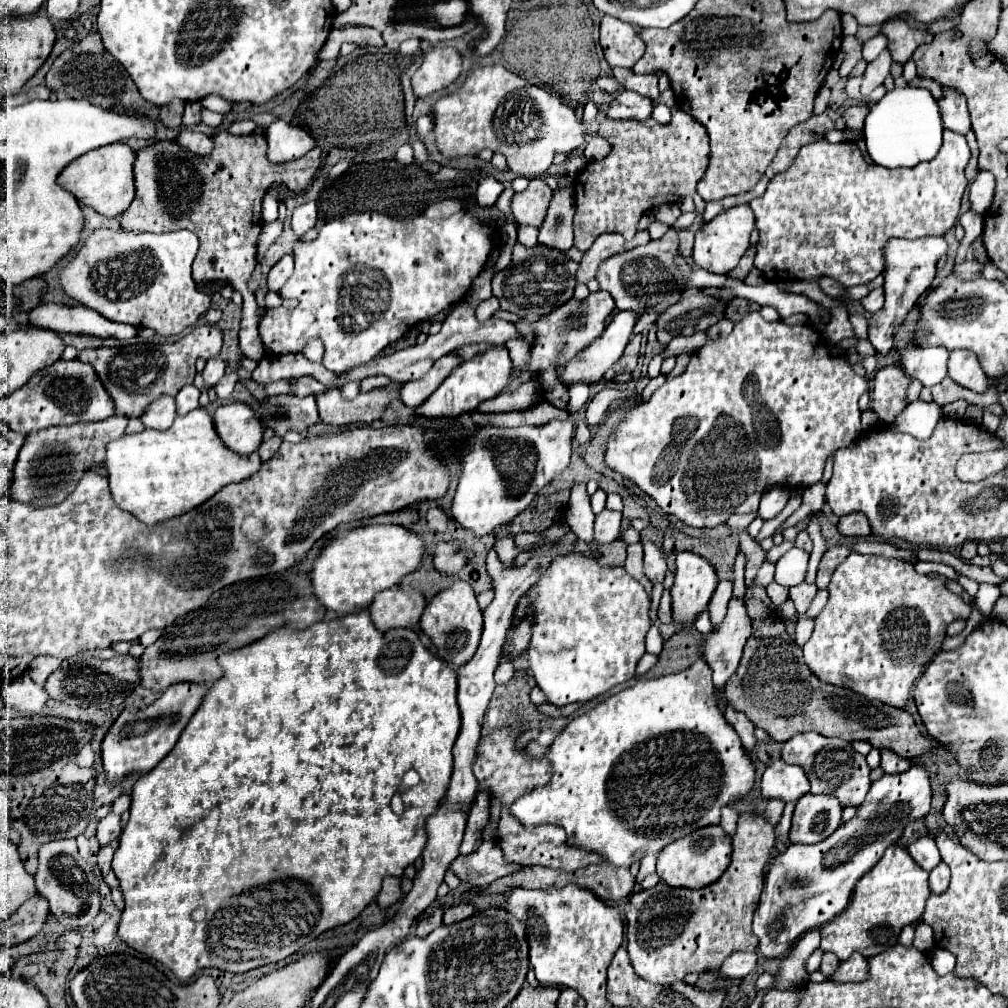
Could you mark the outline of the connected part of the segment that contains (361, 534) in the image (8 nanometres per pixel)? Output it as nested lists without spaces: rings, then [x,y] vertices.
[[[366,525],[366,527],[354,529],[338,529],[312,563],[310,581],[312,581],[314,595],[328,611],[334,611],[340,615],[356,613],[362,607],[370,605],[370,601],[374,599],[376,593],[398,585],[406,573],[414,571],[420,565],[422,547],[424,547],[422,539],[416,533],[412,533],[400,525]]]

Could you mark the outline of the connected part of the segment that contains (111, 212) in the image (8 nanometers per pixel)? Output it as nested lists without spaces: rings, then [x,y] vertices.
[[[112,143],[84,153],[82,157],[68,163],[58,175],[58,183],[76,195],[80,205],[88,205],[100,215],[116,217],[128,209],[134,199],[134,163],[136,153],[126,143]]]

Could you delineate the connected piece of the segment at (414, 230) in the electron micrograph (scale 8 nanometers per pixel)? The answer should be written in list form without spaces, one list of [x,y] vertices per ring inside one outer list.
[[[466,210],[446,219],[416,215],[396,221],[378,211],[352,213],[332,219],[320,229],[314,241],[296,243],[292,251],[296,267],[284,285],[284,295],[296,297],[298,305],[294,309],[280,305],[264,311],[258,323],[264,349],[268,355],[300,353],[308,341],[320,339],[326,349],[326,369],[350,371],[352,367],[374,359],[380,351],[384,351],[384,347],[388,347],[388,343],[402,339],[412,325],[428,321],[464,299],[472,281],[488,261],[490,249],[492,239],[488,227]]]

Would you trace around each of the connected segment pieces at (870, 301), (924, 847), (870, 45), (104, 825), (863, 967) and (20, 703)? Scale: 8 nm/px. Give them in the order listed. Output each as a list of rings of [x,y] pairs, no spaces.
[[[872,289],[866,297],[864,297],[864,307],[872,313],[876,313],[878,309],[882,309],[882,303],[884,303],[884,295],[882,295],[882,289]]]
[[[928,835],[928,837],[920,837],[920,839],[916,839],[914,843],[910,843],[908,847],[908,853],[912,855],[912,859],[920,865],[920,867],[924,867],[926,871],[932,871],[942,859],[940,859],[940,851],[938,851],[938,847],[936,847],[936,843],[934,843],[934,839]]]
[[[876,35],[872,39],[868,39],[864,43],[864,49],[862,49],[862,57],[866,61],[874,61],[876,55],[880,55],[884,49],[888,47],[888,37],[886,35]]]
[[[108,813],[102,821],[98,821],[98,843],[102,847],[108,845],[118,835],[120,835],[120,817],[116,817],[114,813]]]
[[[854,953],[850,959],[840,963],[840,967],[832,975],[832,979],[838,983],[858,983],[858,981],[866,979],[866,971],[868,971],[868,959],[860,953]]]
[[[28,673],[10,681],[4,687],[2,695],[4,695],[4,701],[8,707],[12,707],[24,715],[38,715],[48,701],[48,693],[44,691],[44,687],[36,685]]]

